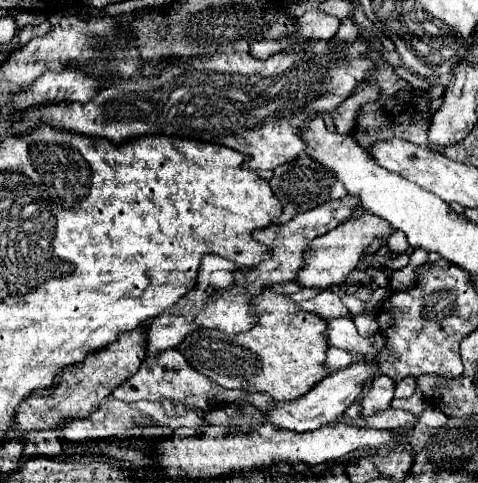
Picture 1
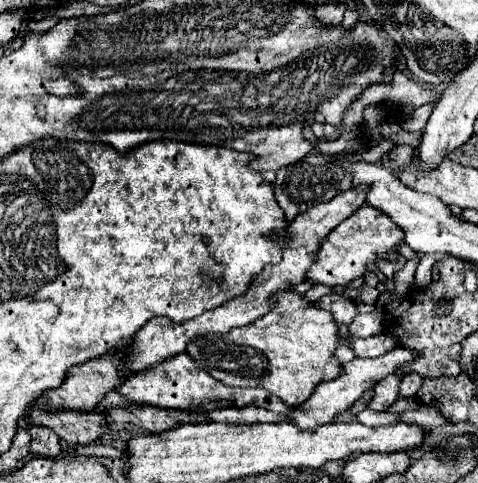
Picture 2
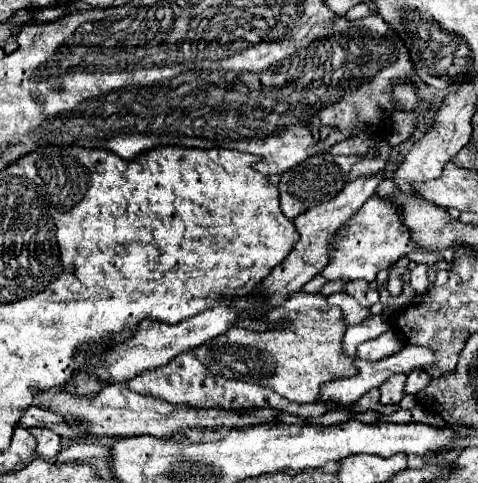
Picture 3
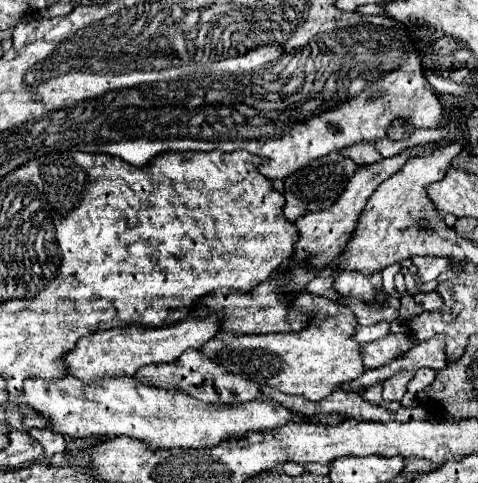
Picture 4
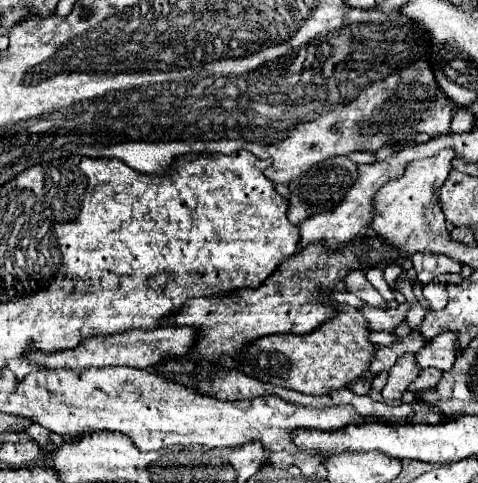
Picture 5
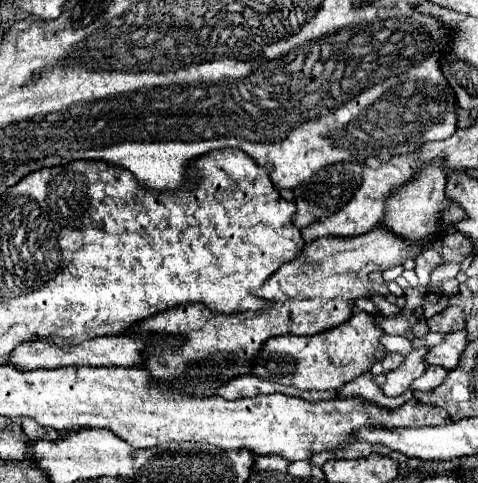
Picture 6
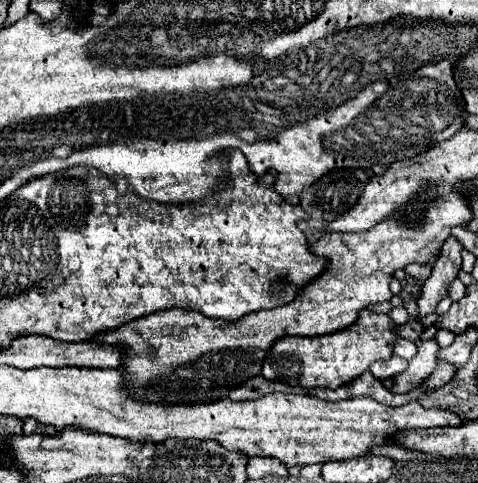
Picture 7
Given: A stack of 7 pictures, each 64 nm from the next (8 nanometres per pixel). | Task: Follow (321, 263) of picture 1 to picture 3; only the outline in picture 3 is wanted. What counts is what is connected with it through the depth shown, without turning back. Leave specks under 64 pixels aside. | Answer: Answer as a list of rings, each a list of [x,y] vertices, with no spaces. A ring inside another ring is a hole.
[[[372,196],[350,220],[336,232],[336,244],[332,244],[332,260],[328,262],[328,268],[324,268],[322,276],[326,280],[358,280],[364,278],[366,282],[376,280],[376,274],[380,270],[388,270],[400,256],[406,256],[412,250],[418,250],[418,246],[412,244],[410,232],[402,228],[400,224],[400,212],[394,208],[394,204],[388,204],[386,200],[378,200],[378,196]]]

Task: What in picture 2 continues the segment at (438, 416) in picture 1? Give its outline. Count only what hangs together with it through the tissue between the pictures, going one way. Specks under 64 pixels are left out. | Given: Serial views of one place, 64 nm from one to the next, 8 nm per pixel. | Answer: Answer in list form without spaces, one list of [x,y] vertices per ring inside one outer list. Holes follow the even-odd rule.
[[[420,406],[418,410],[404,412],[402,414],[402,422],[406,422],[406,424],[418,424],[422,428],[438,428],[438,426],[446,424],[444,416],[440,416],[440,410],[428,408],[428,406]]]

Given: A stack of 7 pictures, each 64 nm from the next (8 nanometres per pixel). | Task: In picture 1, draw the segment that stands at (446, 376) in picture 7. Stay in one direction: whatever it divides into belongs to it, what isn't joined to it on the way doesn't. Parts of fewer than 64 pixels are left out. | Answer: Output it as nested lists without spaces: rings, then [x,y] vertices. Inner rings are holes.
[[[404,378],[396,384],[396,392],[394,392],[394,398],[408,398],[412,396],[416,390],[416,380],[414,378]]]

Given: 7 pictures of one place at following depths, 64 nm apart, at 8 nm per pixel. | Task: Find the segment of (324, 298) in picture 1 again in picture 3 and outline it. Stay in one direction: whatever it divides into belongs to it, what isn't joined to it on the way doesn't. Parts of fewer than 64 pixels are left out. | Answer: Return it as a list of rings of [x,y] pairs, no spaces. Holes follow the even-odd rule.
[[[340,292],[340,294],[328,296],[326,300],[328,300],[330,306],[336,306],[336,308],[342,310],[342,316],[344,316],[346,324],[360,324],[370,316],[370,312],[364,306],[360,306],[350,294]]]

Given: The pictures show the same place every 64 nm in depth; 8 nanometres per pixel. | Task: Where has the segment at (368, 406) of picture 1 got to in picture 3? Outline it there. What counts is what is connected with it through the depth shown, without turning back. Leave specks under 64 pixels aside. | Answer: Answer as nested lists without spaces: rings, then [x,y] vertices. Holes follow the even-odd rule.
[[[404,374],[390,376],[382,386],[380,386],[380,404],[398,404],[404,396]]]

